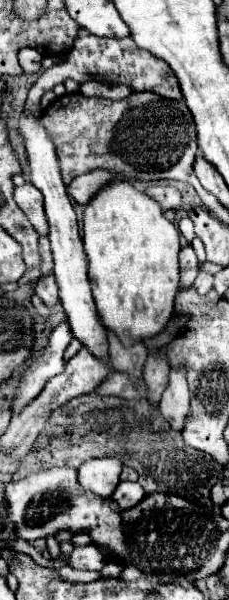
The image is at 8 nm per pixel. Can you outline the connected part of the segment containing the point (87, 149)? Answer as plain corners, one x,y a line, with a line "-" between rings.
66,93
56,97
42,115
44,127
56,145
62,179
68,185
76,175
92,169
108,169
126,175
130,181
178,179
200,191
194,175
196,127
184,101
162,99
154,93
132,93
122,101

